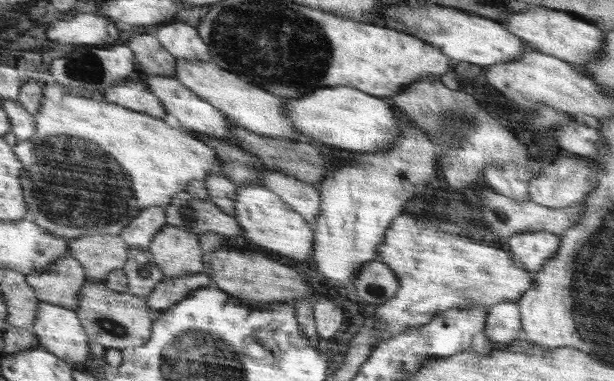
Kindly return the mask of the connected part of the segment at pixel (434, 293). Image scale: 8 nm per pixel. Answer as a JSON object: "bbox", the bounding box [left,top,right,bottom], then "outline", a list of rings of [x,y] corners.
{"bbox":[374,212,535,339],"outline":[[[406,212],[392,221],[377,252],[381,262],[388,265],[399,280],[395,295],[376,306],[374,317],[384,339],[395,337],[409,327],[425,325],[447,309],[483,305],[488,310],[501,301],[518,301],[527,289],[533,287],[535,279],[535,273],[524,269],[512,258],[510,251],[447,233]]]}

